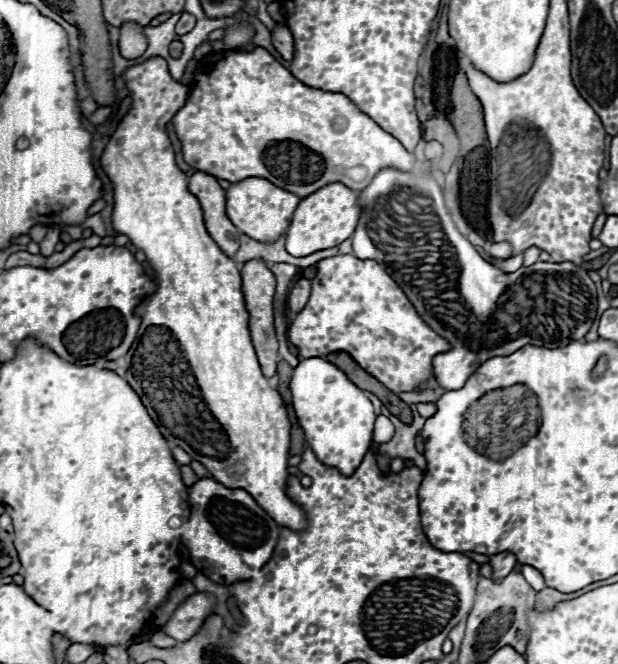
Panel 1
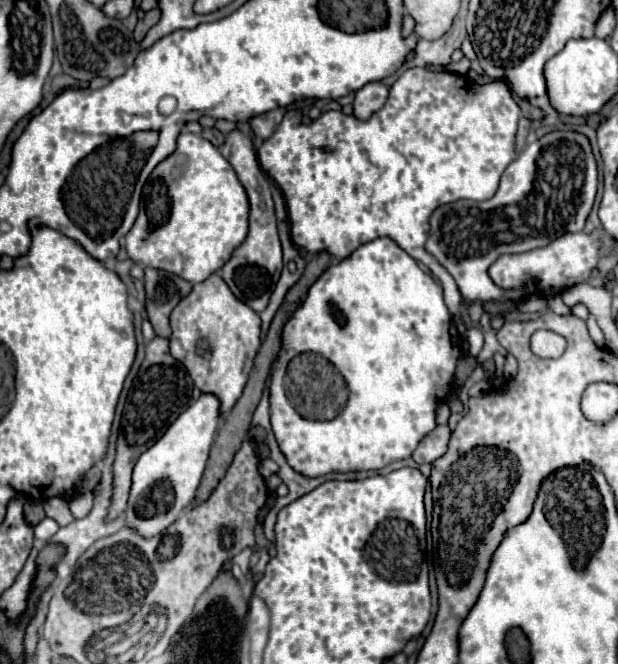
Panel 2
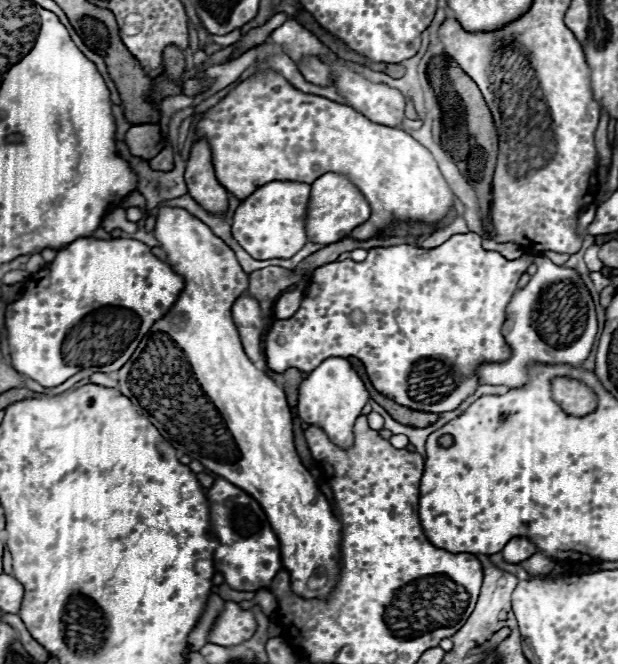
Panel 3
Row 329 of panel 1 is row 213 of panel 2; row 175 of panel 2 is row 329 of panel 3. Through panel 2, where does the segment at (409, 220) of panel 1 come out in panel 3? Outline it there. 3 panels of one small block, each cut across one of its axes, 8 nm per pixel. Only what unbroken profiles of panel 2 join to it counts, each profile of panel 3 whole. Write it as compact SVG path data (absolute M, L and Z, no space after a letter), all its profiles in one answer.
M538 256L538 272L530 278L528 286L518 290L510 300L502 334L512 348L512 358L502 364L478 366L476 374L484 384L520 388L528 384L528 368L532 364L582 366L596 338L596 312L576 270L556 266L548 258Z

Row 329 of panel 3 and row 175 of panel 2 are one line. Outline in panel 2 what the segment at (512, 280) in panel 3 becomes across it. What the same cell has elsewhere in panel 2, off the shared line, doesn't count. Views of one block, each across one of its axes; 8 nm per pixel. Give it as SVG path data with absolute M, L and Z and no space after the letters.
M408 68L406 72L400 74L400 78L392 84L390 88L390 96L386 100L386 104L374 112L368 120L358 120L354 114L344 114L340 110L330 110L324 112L320 118L316 118L316 122L312 120L310 124L294 124L294 112L288 112L282 120L282 124L276 128L276 132L272 134L270 140L266 140L260 150L258 150L258 158L262 162L262 168L276 180L276 184L282 188L284 196L286 196L286 204L288 204L288 216L290 216L290 232L292 232L292 240L296 244L298 250L306 252L306 254L320 254L320 250L328 250L328 254L332 254L332 258L336 260L344 260L350 258L354 250L358 250L362 244L372 242L380 236L388 236L392 238L406 254L410 254L414 260L424 262L432 274L436 278L440 278L442 288L444 288L444 300L446 306L450 308L452 314L460 314L460 292L458 286L454 282L454 278L430 256L424 252L424 242L428 238L428 230L430 230L430 214L442 206L442 204L450 204L456 202L460 198L466 200L488 200L492 198L492 194L496 194L498 190L498 182L502 172L508 168L508 164L516 158L516 150L514 150L514 136L516 136L516 126L520 120L520 108L518 104L512 100L512 94L506 86L506 82L490 82L484 86L478 86L476 82L470 82L468 86L464 84L464 76L456 76L452 72L432 72L426 68Z

